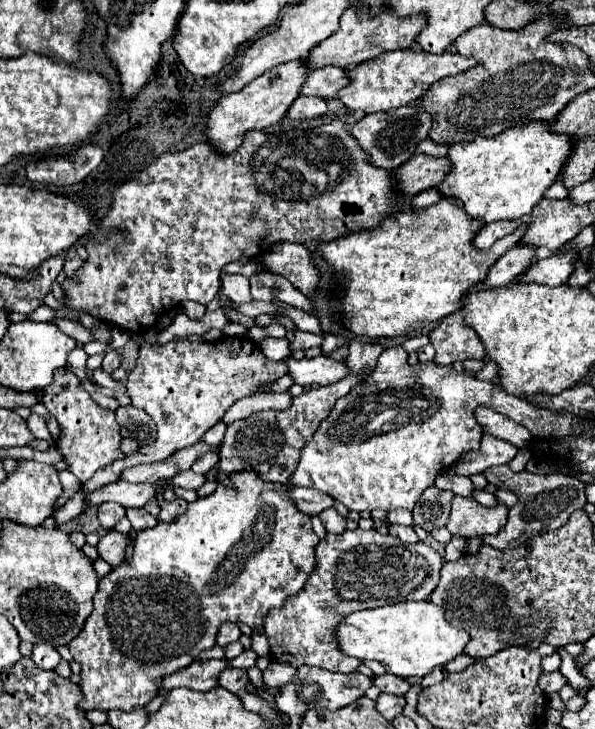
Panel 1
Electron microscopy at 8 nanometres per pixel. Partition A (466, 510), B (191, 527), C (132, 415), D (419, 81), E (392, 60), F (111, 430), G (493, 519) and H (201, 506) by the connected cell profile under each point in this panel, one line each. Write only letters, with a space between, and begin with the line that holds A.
A G
B H
C
D E
F

